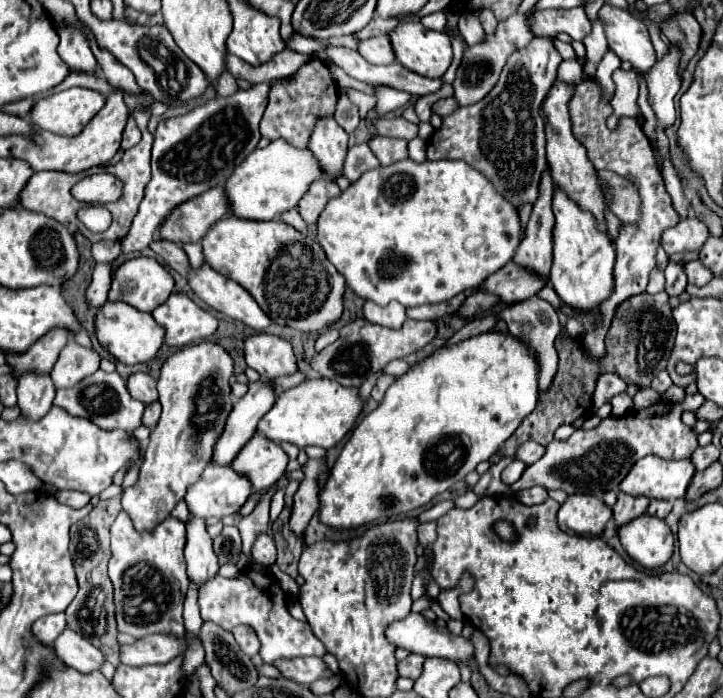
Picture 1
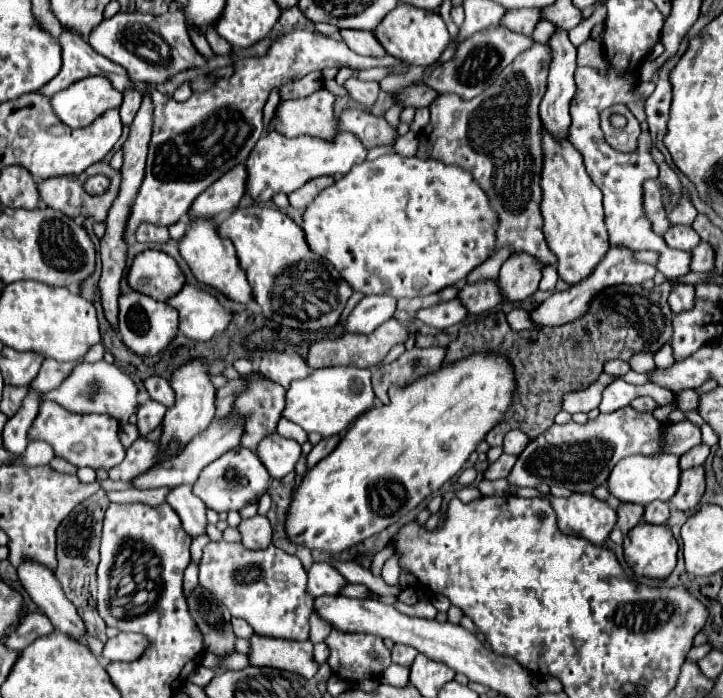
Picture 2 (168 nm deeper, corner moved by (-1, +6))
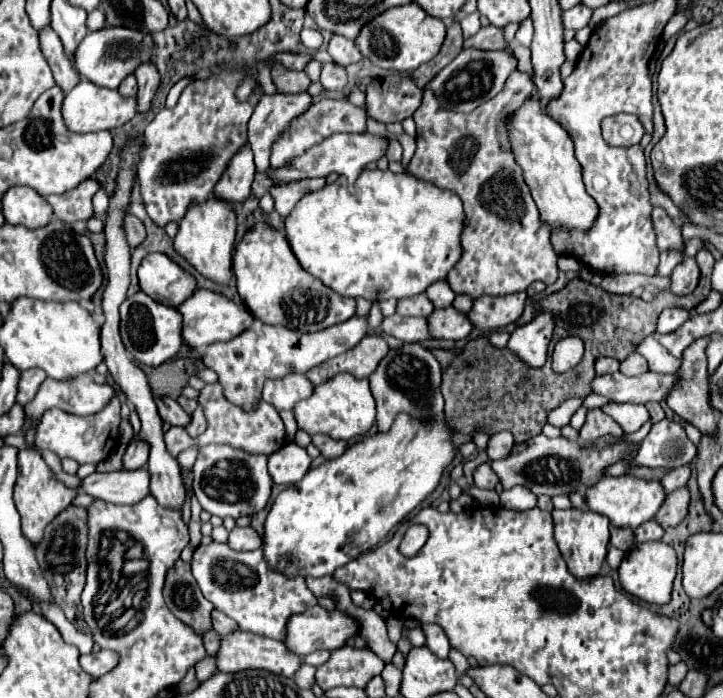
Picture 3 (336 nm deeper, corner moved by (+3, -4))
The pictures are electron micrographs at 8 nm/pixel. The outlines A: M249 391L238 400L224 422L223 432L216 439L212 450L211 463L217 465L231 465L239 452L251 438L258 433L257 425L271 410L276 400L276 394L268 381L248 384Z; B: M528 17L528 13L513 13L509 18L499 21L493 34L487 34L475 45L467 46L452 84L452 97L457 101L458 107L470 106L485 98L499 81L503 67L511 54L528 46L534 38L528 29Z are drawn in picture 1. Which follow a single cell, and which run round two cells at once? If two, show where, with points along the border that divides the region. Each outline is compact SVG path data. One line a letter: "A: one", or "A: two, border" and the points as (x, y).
A: one
B: one

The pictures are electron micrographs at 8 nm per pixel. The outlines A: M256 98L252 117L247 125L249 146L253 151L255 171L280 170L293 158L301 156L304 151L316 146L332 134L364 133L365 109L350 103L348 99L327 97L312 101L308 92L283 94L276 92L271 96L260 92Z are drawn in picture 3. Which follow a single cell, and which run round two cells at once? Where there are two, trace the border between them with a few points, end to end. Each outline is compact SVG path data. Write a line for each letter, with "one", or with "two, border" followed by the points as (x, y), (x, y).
A: two, border (313, 101), (283, 130), (270, 146), (269, 168)

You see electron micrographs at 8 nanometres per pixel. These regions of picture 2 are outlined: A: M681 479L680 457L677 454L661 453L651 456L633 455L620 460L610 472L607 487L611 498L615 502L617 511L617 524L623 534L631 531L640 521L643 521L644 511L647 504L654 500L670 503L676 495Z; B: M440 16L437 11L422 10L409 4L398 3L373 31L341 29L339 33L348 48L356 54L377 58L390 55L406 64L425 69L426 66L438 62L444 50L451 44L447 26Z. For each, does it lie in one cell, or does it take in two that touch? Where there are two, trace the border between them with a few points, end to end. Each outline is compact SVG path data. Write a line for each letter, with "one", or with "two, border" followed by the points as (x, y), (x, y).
A: two, border (615, 502), (617, 500), (635, 502), (645, 506)
B: two, border (373, 31), (372, 33), (387, 54)

